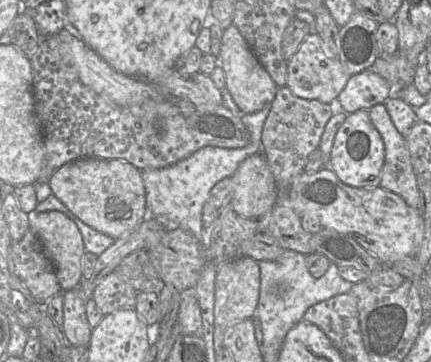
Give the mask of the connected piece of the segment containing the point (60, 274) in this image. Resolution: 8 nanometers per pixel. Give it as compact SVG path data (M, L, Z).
M60 211L37 213L31 218L30 224L45 253L54 264L56 276L62 291L78 288L83 280L81 264L86 250L77 225Z

